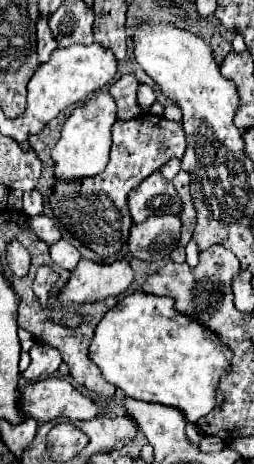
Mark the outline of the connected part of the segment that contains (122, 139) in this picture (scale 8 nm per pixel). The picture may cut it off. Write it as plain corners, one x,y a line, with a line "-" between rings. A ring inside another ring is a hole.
141,114
139,118
133,118
133,120
117,120
112,126
111,162
107,164
107,168
101,174
97,174
93,178
73,180
73,182
57,182
57,178
55,178
55,186
49,194
49,206
53,210
57,226
61,226
61,232
71,234
83,246
91,248
97,256
101,256
101,258
115,256
127,242
129,228
133,226
129,206
127,206
127,194
149,174
157,172
167,160
181,158
183,152
185,152
185,132
181,130
181,122
173,122
167,118
163,120
161,116
153,116
153,114
-
161,140
169,142
169,150
165,154
157,152
157,146

